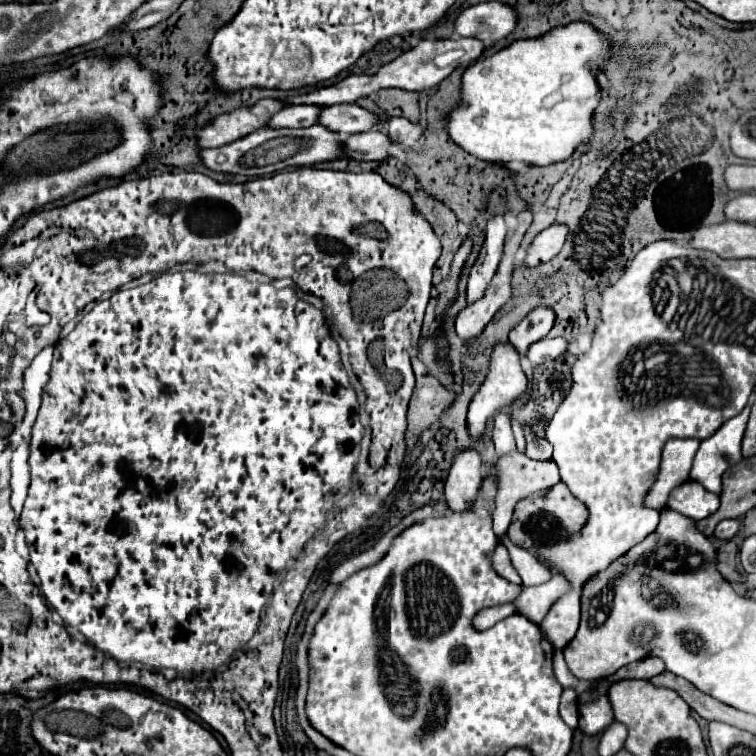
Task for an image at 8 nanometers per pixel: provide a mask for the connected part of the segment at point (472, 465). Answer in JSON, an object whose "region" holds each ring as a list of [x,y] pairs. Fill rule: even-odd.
{"region":[[[472,449],[458,453],[446,479],[446,503],[450,511],[454,513],[470,511],[474,495],[478,495],[480,483],[482,483],[480,455]]]}

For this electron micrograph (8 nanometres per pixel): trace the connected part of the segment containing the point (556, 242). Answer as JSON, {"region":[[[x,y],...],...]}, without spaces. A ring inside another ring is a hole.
{"region":[[[554,223],[550,227],[546,227],[544,231],[540,231],[536,235],[536,239],[532,241],[532,245],[528,247],[528,255],[524,259],[524,265],[534,267],[534,265],[554,259],[562,251],[566,235],[568,235],[568,231],[566,231],[564,223]]]}

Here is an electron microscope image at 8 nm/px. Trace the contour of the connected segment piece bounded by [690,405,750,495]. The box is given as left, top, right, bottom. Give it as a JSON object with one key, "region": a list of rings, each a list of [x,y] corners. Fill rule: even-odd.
{"region":[[[750,405],[744,407],[742,413],[728,419],[712,437],[700,443],[700,449],[694,457],[694,465],[690,471],[690,479],[698,481],[712,493],[720,493],[722,489],[722,473],[734,463],[742,461],[742,437],[746,429],[746,421],[750,415]]]}

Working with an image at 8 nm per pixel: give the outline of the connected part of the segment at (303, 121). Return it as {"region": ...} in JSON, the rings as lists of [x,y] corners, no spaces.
{"region":[[[288,105],[268,121],[268,127],[310,127],[318,123],[320,109],[322,105]]]}

